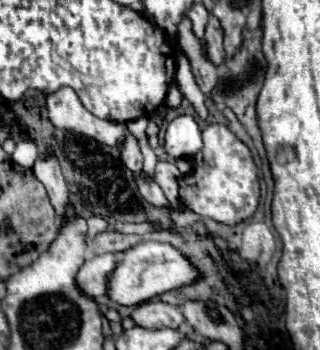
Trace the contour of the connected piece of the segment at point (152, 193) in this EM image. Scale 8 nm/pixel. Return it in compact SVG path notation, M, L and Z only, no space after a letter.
M144 170L138 172L138 174L134 174L134 182L136 182L136 186L138 186L138 192L140 192L150 204L154 204L154 206L168 206L168 200L166 200L166 196L164 196L162 188L160 188L160 186L154 182L154 178L148 176Z

